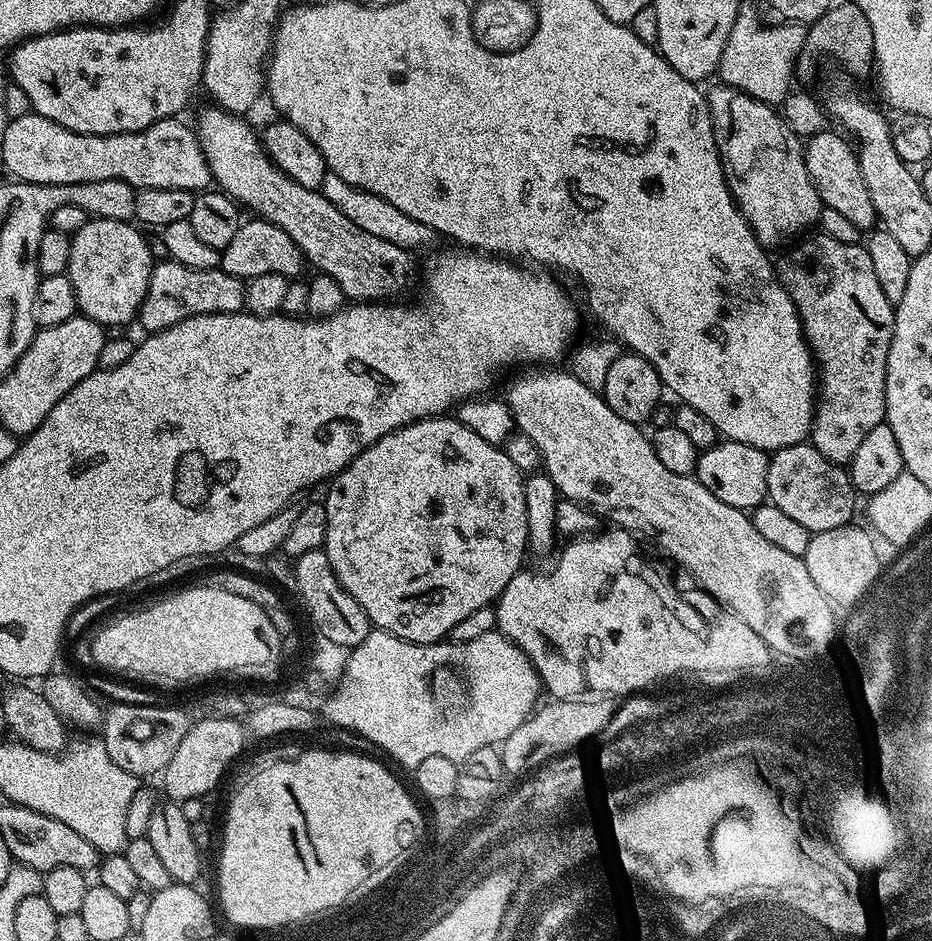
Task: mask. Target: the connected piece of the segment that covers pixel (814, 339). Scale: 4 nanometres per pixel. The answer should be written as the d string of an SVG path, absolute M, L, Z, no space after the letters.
M815 234L809 240L801 239L797 246L789 247L784 257L778 260L778 275L782 286L790 294L794 306L800 315L800 322L804 326L804 338L812 349L815 363L818 365L818 395L816 398L816 415L812 417L812 431L810 442L830 462L847 466L852 463L854 454L858 454L858 446L862 446L862 438L874 430L874 426L885 423L884 411L886 410L886 358L890 354L890 342L894 334L894 322L896 321L896 310L888 301L886 294L882 294L882 286L874 275L874 265L870 263L870 254L863 243L851 244L850 242L838 242L838 238L830 238L823 234Z

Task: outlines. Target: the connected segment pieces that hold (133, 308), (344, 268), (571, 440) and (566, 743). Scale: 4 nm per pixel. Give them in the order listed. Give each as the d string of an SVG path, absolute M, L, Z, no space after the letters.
M90 218L77 232L71 233L72 245L70 246L70 262L68 263L68 270L66 275L70 278L70 282L74 286L74 294L76 295L76 306L77 309L83 315L89 316L91 320L94 322L98 322L99 324L107 326L109 329L116 330L119 324L128 324L137 319L140 314L140 307L142 306L142 302L146 298L146 290L150 286L150 259L148 260L148 255L151 254L152 248L148 245L148 240L146 237L140 237L138 233L135 232L137 225L132 223L130 225L127 224L127 219L119 219L122 220L119 224L107 224L107 219L104 218Z
M208 106L208 109L197 118L194 123L196 137L200 139L201 146L204 147L206 162L212 171L212 178L215 187L219 191L232 197L237 204L248 208L249 213L255 214L261 220L268 220L274 226L286 230L290 238L294 238L294 246L304 255L305 261L309 265L316 267L317 273L334 278L338 286L342 286L342 294L352 302L384 302L389 298L396 298L399 292L404 292L408 288L408 283L412 279L417 279L418 264L412 261L413 253L406 248L394 246L394 242L386 242L386 238L378 238L370 234L367 230L362 230L334 202L326 199L323 191L298 186L294 178L290 178L264 152L264 145L261 137L247 124L243 115L234 112L225 112L224 109L215 106Z
M554 366L549 370L525 371L528 372L525 376L518 377L509 386L506 403L512 411L512 417L518 431L526 434L526 438L530 438L530 442L534 442L534 446L540 455L543 471L554 482L557 493L563 499L574 500L577 504L583 504L585 508L599 514L603 519L605 516L606 519L612 520L608 522L611 522L617 528L625 528L633 534L641 532L642 535L649 536L670 559L677 560L722 607L729 608L737 616L735 619L739 623L748 624L750 630L754 630L754 634L758 634L758 638L762 638L773 653L781 652L792 662L797 656L812 656L812 652L818 652L824 656L833 647L834 641L837 639L838 618L836 620L835 614L832 613L834 611L833 605L824 597L822 590L818 590L818 586L814 586L813 580L810 579L810 570L806 570L803 559L794 554L786 554L786 550L781 550L779 546L774 546L774 542L762 538L762 534L758 534L758 526L754 526L751 515L745 509L726 506L726 502L714 498L714 494L710 494L710 490L706 490L706 486L702 486L702 482L698 482L695 475L683 476L666 470L666 466L662 466L661 460L658 459L658 454L654 454L652 441L646 435L646 432L644 436L645 429L641 425L626 422L626 418L618 418L618 414L614 414L614 410L610 410L610 406L606 406L601 393L590 390L590 386L582 386L580 379L572 375L571 371L559 372L556 368L559 367Z
M596 694L591 698L553 699L548 703L552 704L541 703L532 715L522 722L522 726L518 726L518 730L514 730L514 734L504 740L500 748L500 757L505 773L531 773L552 757L575 749L575 744L580 744L591 736L599 737L611 722L618 705L617 701L607 694Z

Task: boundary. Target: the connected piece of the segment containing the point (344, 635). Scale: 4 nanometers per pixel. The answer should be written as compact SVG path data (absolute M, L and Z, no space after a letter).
M323 548L310 550L310 554L295 557L294 569L297 578L295 591L304 599L304 604L308 607L308 616L317 628L317 633L341 646L350 649L358 647L369 632L373 631L374 625L369 620L366 610L362 610L362 606L354 602L354 598L342 586L342 582L338 582L334 566L330 566L330 558Z

